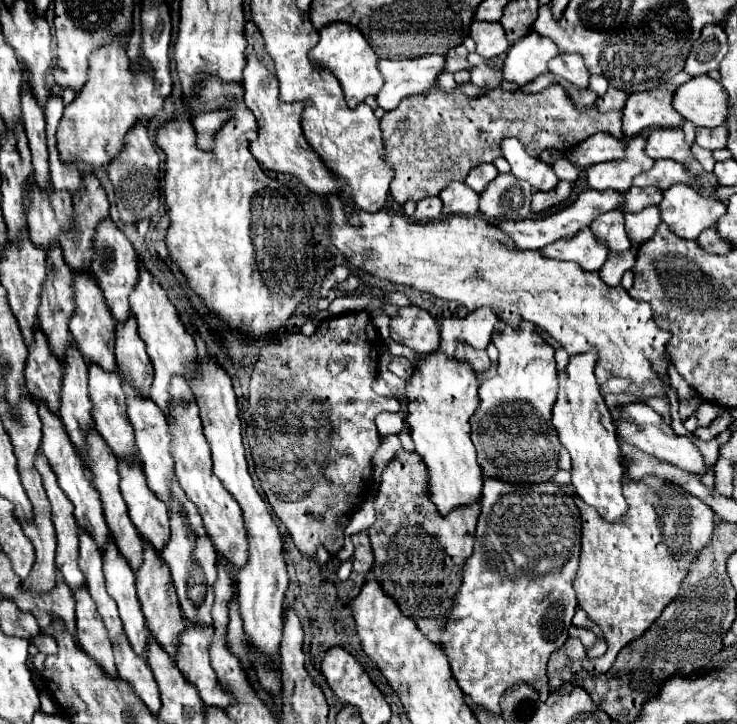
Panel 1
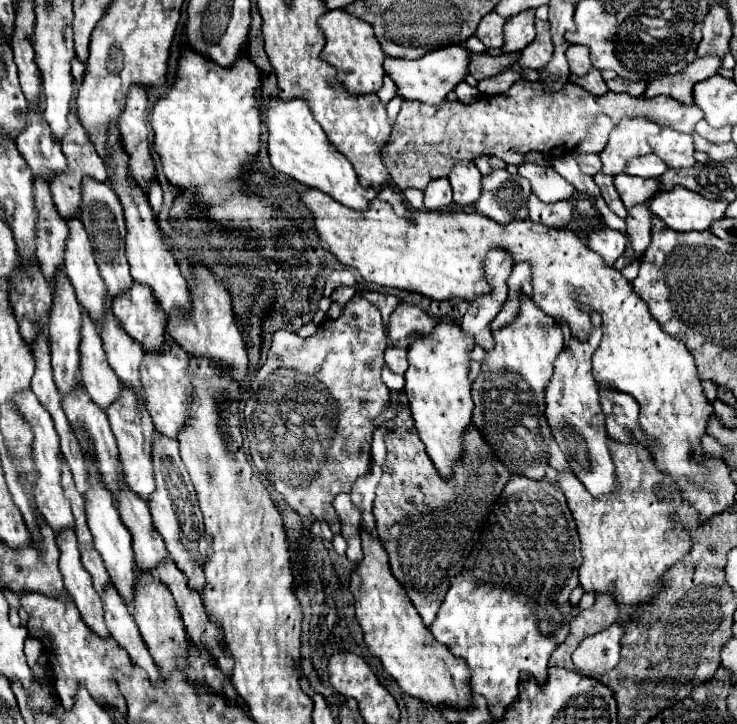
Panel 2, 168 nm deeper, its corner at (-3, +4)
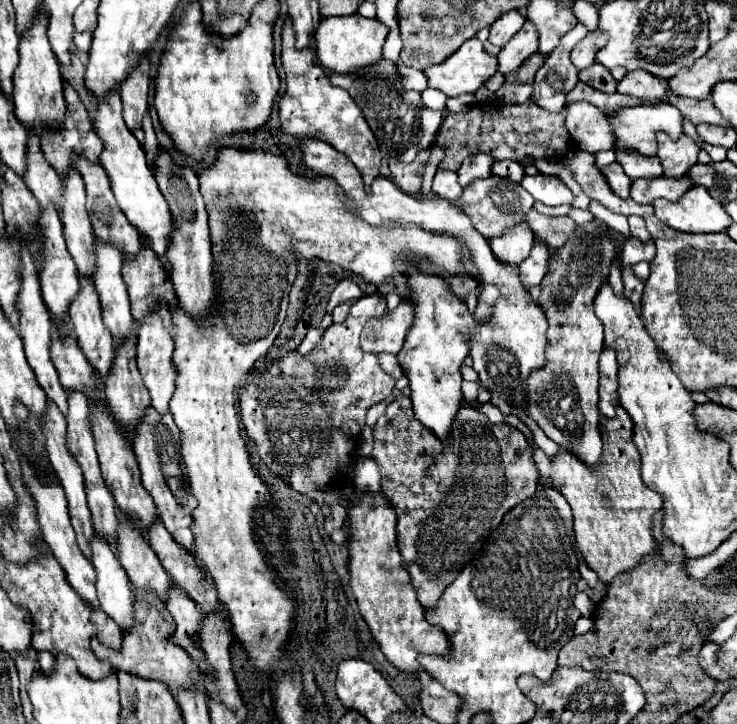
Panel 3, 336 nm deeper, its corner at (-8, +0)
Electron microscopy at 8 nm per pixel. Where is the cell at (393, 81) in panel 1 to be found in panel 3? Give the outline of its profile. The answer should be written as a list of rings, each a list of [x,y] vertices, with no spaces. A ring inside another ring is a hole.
[[[472,37],[444,63],[428,67],[424,73],[428,75],[430,87],[446,93],[448,97],[458,97],[480,89],[486,79],[496,73],[496,67],[498,59],[486,53],[480,39]]]

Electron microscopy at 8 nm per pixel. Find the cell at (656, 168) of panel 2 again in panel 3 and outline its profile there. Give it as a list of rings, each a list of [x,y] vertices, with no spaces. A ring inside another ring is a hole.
[[[614,145],[614,153],[616,153],[616,161],[622,165],[624,173],[630,179],[656,179],[662,175],[662,165],[658,157],[640,157],[640,153],[632,153],[632,149],[616,149],[616,145]]]

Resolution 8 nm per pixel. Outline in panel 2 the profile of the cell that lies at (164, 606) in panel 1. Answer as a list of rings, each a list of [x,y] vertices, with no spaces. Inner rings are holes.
[[[127,489],[119,493],[117,503],[119,503],[121,521],[133,535],[137,569],[141,573],[157,571],[159,563],[169,557],[167,557],[167,547],[163,545],[163,537],[159,537],[159,533],[153,527],[149,505]]]

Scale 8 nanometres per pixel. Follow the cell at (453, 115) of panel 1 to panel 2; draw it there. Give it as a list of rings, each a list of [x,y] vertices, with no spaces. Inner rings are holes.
[[[517,81],[507,93],[501,95],[483,95],[473,103],[463,103],[459,99],[449,101],[445,99],[433,117],[427,117],[421,113],[421,103],[419,101],[403,101],[401,111],[393,123],[391,139],[383,145],[381,155],[385,161],[385,167],[393,179],[393,183],[403,191],[407,187],[415,189],[425,189],[431,179],[437,177],[447,177],[451,169],[455,167],[457,161],[475,161],[481,155],[497,155],[505,163],[519,165],[523,161],[523,155],[529,151],[539,151],[543,155],[549,153],[549,157],[563,157],[571,153],[577,143],[585,137],[587,129],[591,127],[591,121],[599,115],[609,115],[615,123],[621,119],[649,119],[657,123],[659,127],[671,127],[681,133],[693,133],[695,123],[703,119],[703,113],[697,109],[697,105],[679,105],[671,97],[655,97],[655,99],[645,99],[645,97],[629,97],[627,93],[605,93],[601,97],[595,97],[587,93],[583,87],[575,83],[563,85],[559,91],[547,91],[543,83],[539,81]]]

